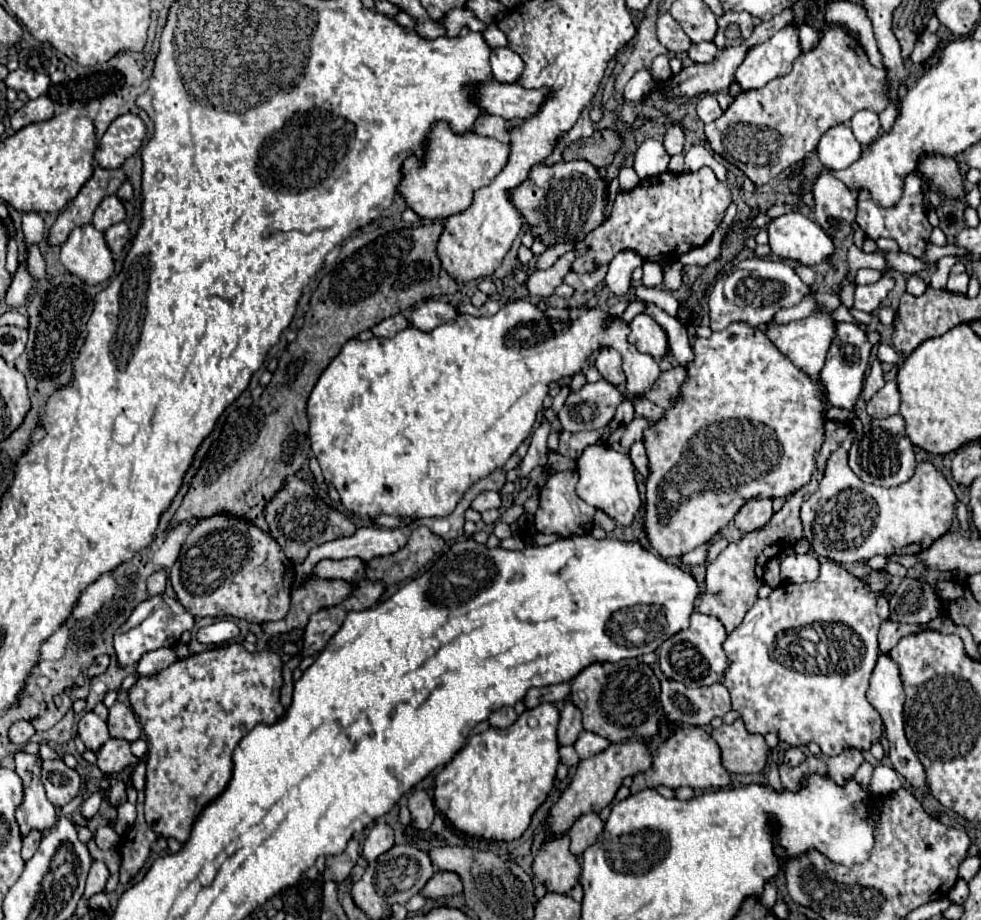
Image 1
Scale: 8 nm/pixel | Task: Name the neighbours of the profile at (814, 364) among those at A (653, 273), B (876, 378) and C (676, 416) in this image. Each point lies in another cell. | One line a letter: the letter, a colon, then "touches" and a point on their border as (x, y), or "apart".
A: apart
B: apart
C: touches (787, 324)

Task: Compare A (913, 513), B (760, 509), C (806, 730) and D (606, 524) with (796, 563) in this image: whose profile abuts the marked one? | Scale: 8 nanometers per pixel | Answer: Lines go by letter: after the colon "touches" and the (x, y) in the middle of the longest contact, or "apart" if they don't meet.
A: touches (816, 555)
B: apart
C: touches (806, 581)
D: apart

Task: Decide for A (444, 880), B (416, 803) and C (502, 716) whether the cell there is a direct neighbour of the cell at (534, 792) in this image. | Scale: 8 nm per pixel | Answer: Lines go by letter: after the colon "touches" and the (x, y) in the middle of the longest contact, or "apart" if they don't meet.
A: apart
B: touches (433, 801)
C: touches (507, 726)

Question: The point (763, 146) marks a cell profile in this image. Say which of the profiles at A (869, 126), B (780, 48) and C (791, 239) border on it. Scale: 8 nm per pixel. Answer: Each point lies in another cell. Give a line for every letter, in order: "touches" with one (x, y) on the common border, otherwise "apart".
A: touches (863, 109)
B: touches (775, 78)
C: apart

